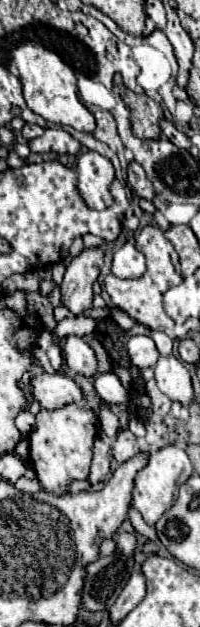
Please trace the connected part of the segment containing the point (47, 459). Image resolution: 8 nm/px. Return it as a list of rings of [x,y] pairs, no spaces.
[[[68,403],[56,411],[40,411],[36,425],[30,431],[32,467],[46,491],[64,495],[66,487],[76,479],[86,479],[90,473],[92,443],[96,437],[96,413],[84,403]]]

